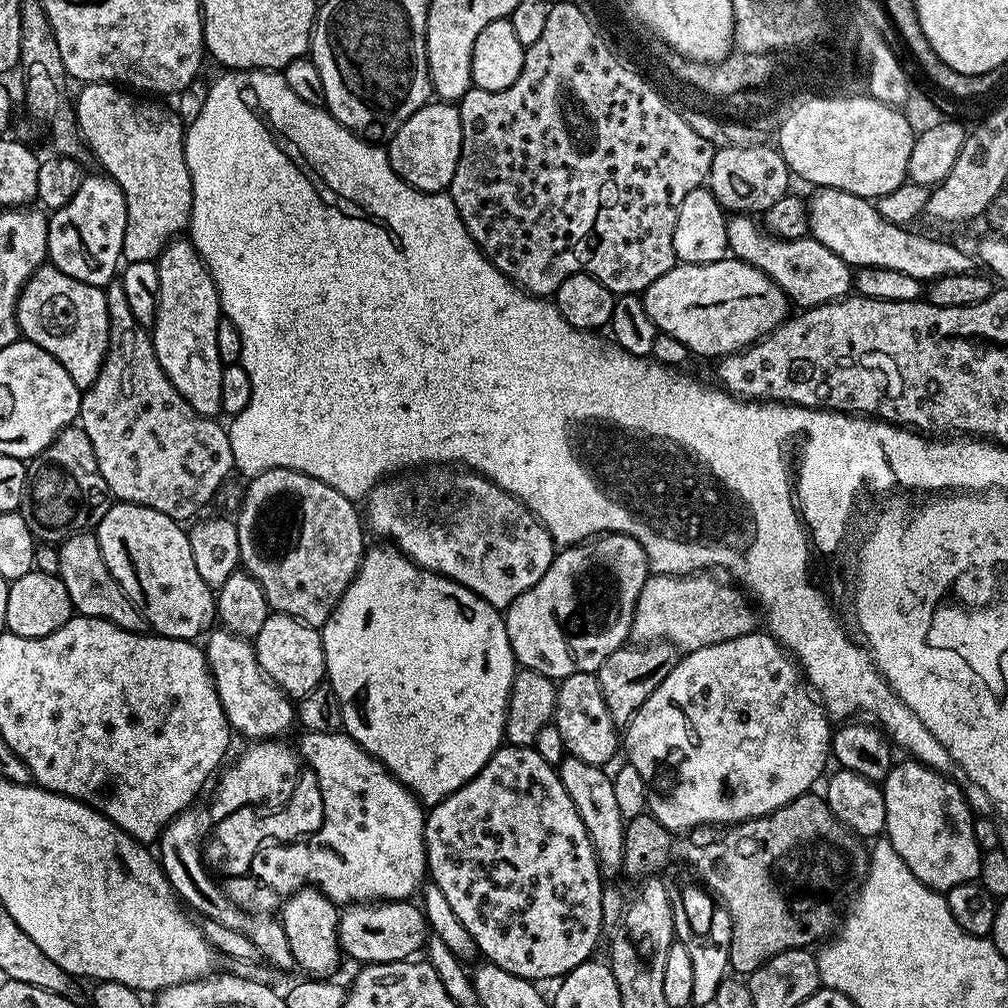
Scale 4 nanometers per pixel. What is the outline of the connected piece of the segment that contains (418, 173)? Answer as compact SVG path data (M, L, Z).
M452 102L423 104L387 141L388 161L402 179L423 192L442 192L451 189L454 170L462 154L462 122L460 109Z

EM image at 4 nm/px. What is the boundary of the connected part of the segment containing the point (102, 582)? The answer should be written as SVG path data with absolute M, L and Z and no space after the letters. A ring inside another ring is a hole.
M91 531L77 532L76 535L59 545L58 549L60 553L58 575L66 586L66 594L70 594L73 609L79 615L102 618L131 632L145 631L144 616L129 602L128 595L120 589L118 582L110 574L110 570L102 558L100 544Z

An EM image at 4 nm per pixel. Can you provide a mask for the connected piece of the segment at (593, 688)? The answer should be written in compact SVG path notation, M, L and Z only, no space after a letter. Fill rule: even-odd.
M591 672L570 674L559 681L556 689L556 714L554 722L562 733L562 742L567 755L582 758L582 762L607 765L607 760L618 748L618 728L606 710L606 698L602 698L602 686Z

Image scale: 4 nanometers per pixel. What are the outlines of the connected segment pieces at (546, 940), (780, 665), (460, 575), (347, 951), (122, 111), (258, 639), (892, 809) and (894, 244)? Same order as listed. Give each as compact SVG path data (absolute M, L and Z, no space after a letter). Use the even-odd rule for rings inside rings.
M501 746L482 766L480 773L470 782L466 782L457 792L450 794L438 804L431 805L424 821L424 849L428 855L428 871L431 883L446 894L446 902L450 902L450 910L458 914L458 922L466 926L466 930L472 936L477 949L484 952L483 959L498 965L502 970L514 974L523 980L541 982L540 980L552 980L563 978L568 975L570 970L577 968L579 964L585 963L588 956L596 948L596 943L600 940L600 927L606 924L604 918L604 893L605 885L600 885L600 876L602 869L600 861L596 859L596 851L592 845L590 834L574 806L570 802L570 794L560 781L560 773L553 765L538 754L535 747L531 748L513 748L511 746Z
M757 630L745 636L730 638L726 642L702 646L702 650L681 655L674 670L670 670L670 674L662 678L658 690L654 690L654 694L650 694L650 698L642 702L638 714L634 714L634 718L626 726L625 732L628 733L625 736L623 733L622 744L623 747L624 744L628 747L627 763L632 764L634 770L638 770L638 774L642 774L642 782L646 782L648 787L647 811L663 828L668 829L669 833L676 834L684 831L687 833L701 826L731 826L739 824L742 820L752 820L756 816L769 816L774 810L789 804L791 800L797 800L800 796L811 793L812 783L820 775L821 777L825 775L824 767L827 766L828 760L830 764L833 731L828 713L810 691L797 661L784 651L783 646L771 634Z
M436 466L428 471L432 472L424 472L421 476L416 477L408 476L412 474L393 474L381 480L379 484L372 488L366 497L366 505L368 504L366 524L371 535L373 532L374 535L381 536L384 539L381 541L391 542L409 560L414 561L420 568L425 568L427 572L437 572L439 576L445 576L447 580L458 582L462 586L466 586L470 591L477 592L492 608L506 610L521 594L533 588L538 582L538 578L542 578L542 574L546 574L546 570L550 570L554 555L552 535L544 529L544 525L536 519L536 515L518 497L510 495L505 488L499 488L493 480L487 480L479 472L460 470L464 472L452 472L448 476L449 469L444 466Z
M390 900L387 902L356 902L345 907L340 912L340 947L345 957L353 956L360 960L361 965L366 964L389 964L395 960L411 960L417 955L416 952L428 943L430 929L428 919L424 916L423 907L419 903L408 900Z
M84 84L81 87L80 97L77 95L74 100L74 109L76 112L76 126L80 129L80 139L92 151L92 156L101 164L103 171L116 181L116 185L122 190L126 198L126 234L124 235L124 254L123 259L128 264L142 262L143 260L155 261L156 257L171 240L177 239L180 232L189 227L192 219L192 175L186 166L186 154L184 153L184 133L186 125L171 107L163 108L163 103L153 102L148 98L137 98L131 91L125 90L114 84Z
M281 612L269 614L266 622L262 622L262 630L254 638L256 657L260 669L273 680L289 698L299 698L310 694L314 686L325 679L324 637L317 629L287 616Z
M904 758L904 761L893 763L890 774L882 781L884 789L884 801L886 802L886 822L884 823L884 832L886 839L894 846L894 850L898 850L898 858L902 858L902 862L906 862L906 866L910 870L910 874L914 874L914 878L918 878L918 882L922 882L928 888L933 888L935 892L947 894L954 886L962 886L962 882L970 882L971 880L979 881L980 879L980 857L982 855L978 842L974 838L974 809L969 804L968 799L964 797L964 789L954 780L949 780L942 772L936 772L928 767L927 764L920 763L915 758Z
M817 187L812 197L807 197L808 230L811 237L834 250L842 262L853 269L885 268L898 270L898 274L910 274L921 282L931 282L950 274L966 274L973 271L974 260L948 240L935 240L932 236L919 236L908 232L907 227L890 223L882 218L873 201L867 197L850 194L837 188Z

